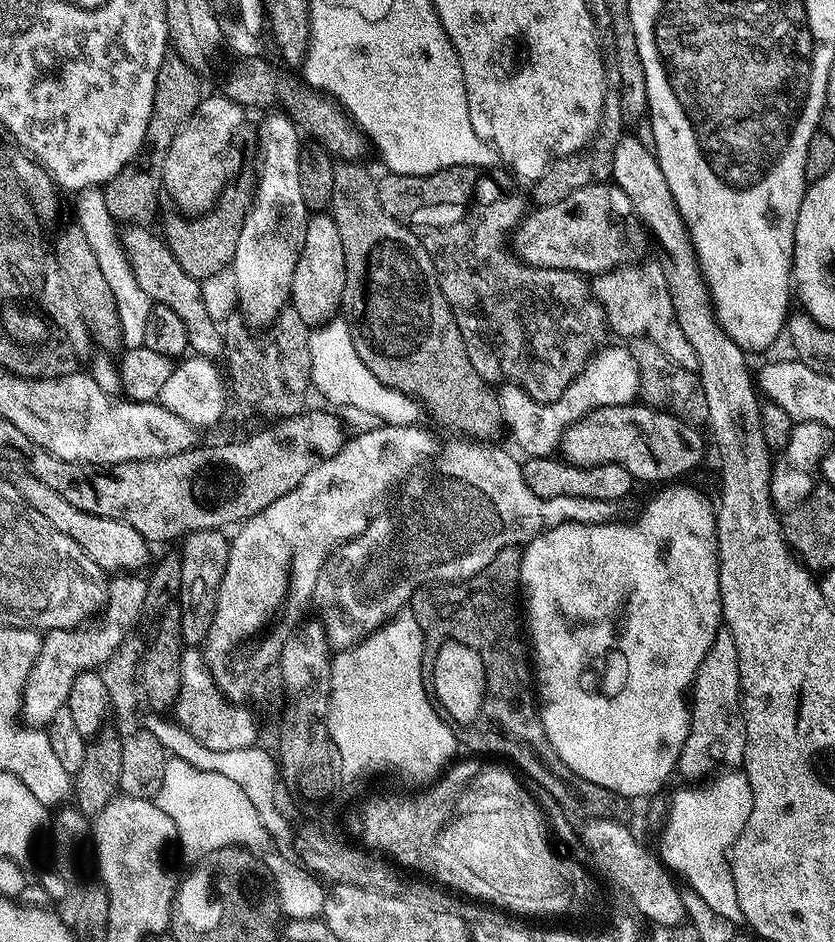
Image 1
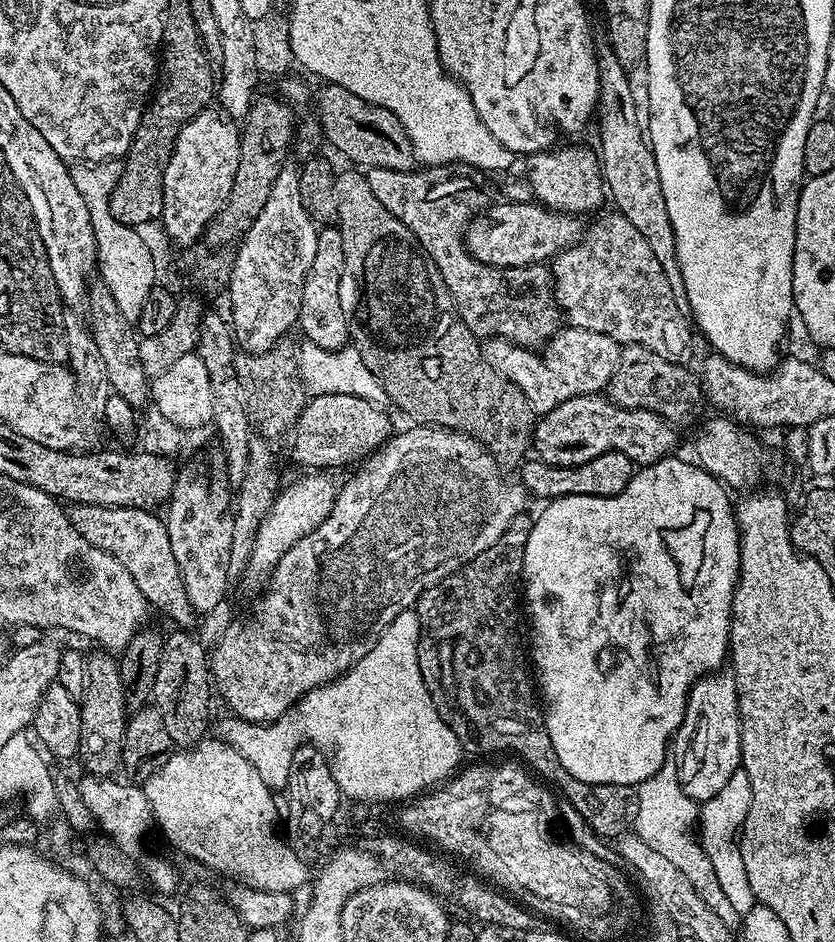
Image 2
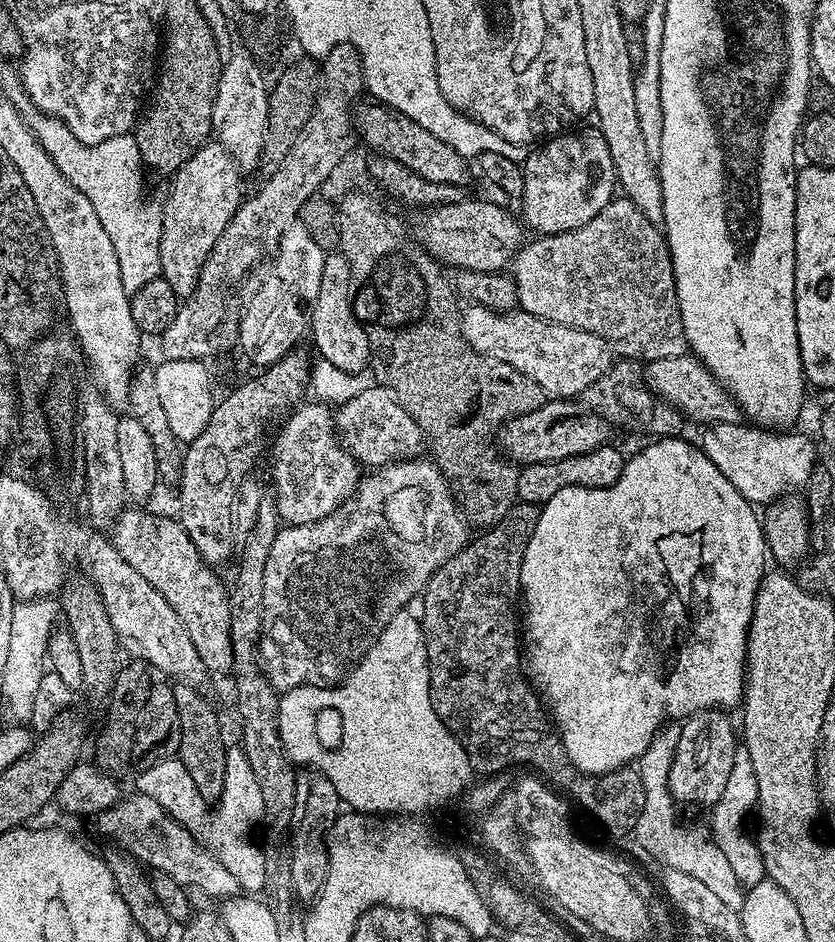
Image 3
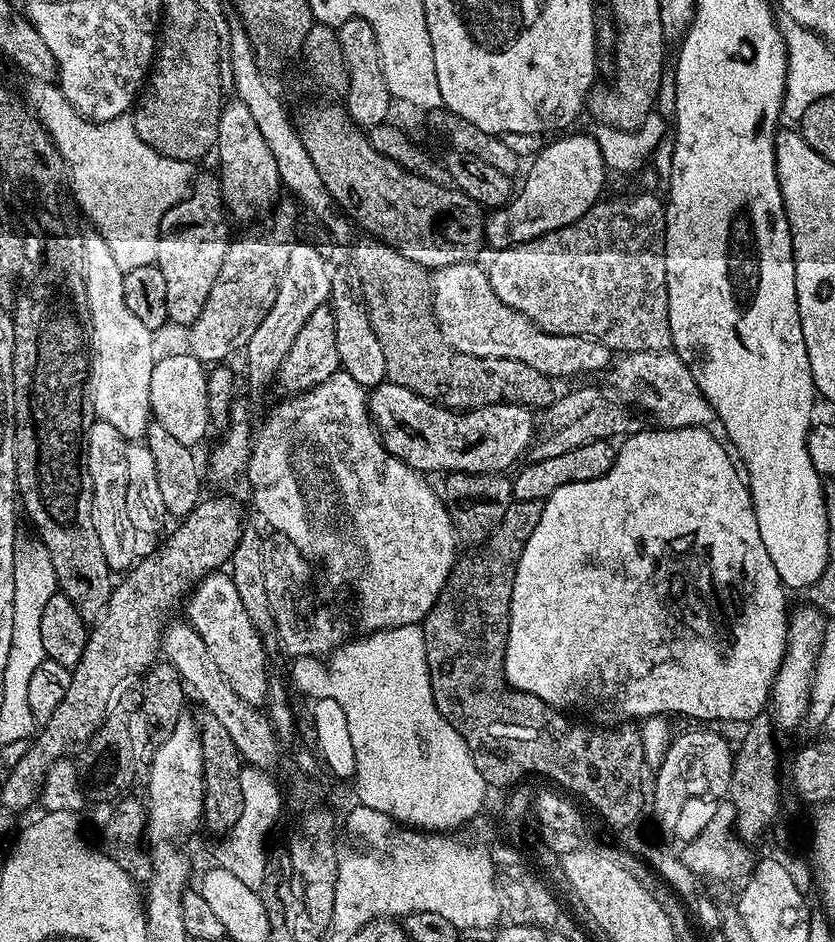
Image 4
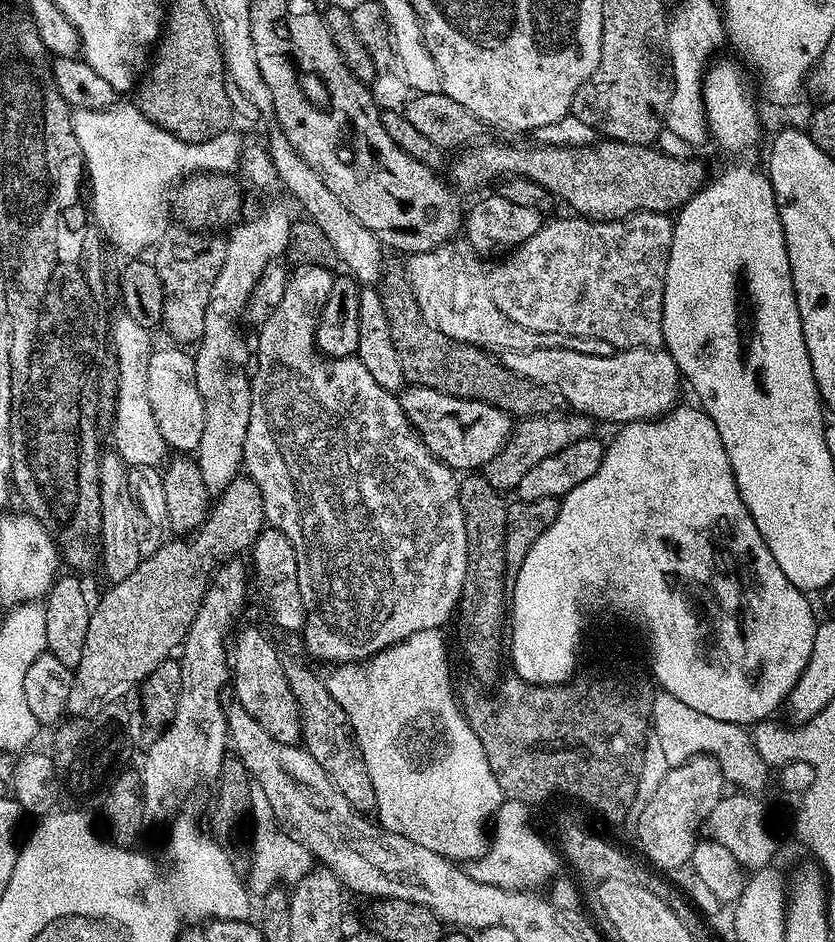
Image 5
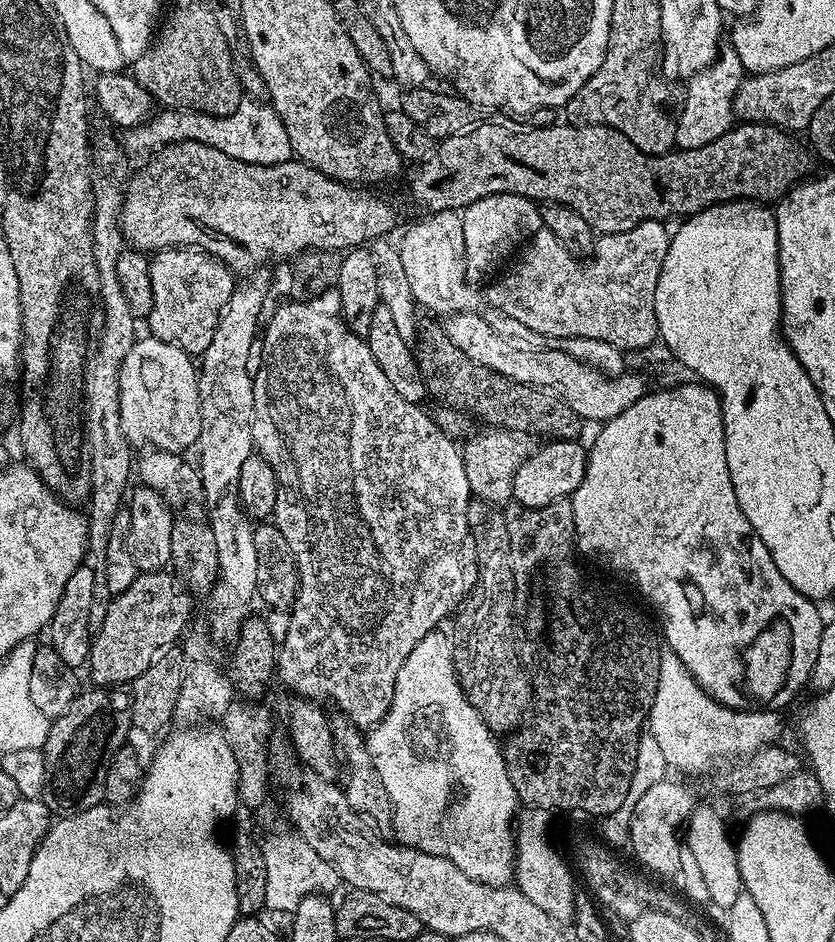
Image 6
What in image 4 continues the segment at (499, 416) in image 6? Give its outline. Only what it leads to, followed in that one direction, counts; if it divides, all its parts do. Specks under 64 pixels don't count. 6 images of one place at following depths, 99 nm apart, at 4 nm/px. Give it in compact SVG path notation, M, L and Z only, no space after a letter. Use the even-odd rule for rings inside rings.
M379 238L363 239L353 246L350 262L358 270L358 279L362 281L362 294L364 295L364 304L368 307L370 326L374 326L374 338L378 338L378 342L382 346L382 354L386 358L386 377L391 383L406 386L406 390L414 390L414 394L418 394L427 400L433 400L435 404L441 404L442 407L453 410L484 408L488 404L520 404L523 408L543 410L556 401L558 389L552 385L555 384L553 377L542 374L542 370L534 370L534 366L526 366L526 362L518 362L510 358L478 358L470 354L462 354L450 347L444 340L442 330L436 321L436 315L432 313L432 278L429 269L424 268L418 262L410 262L410 258L406 258L406 254L398 254L398 250L394 250L388 243Z

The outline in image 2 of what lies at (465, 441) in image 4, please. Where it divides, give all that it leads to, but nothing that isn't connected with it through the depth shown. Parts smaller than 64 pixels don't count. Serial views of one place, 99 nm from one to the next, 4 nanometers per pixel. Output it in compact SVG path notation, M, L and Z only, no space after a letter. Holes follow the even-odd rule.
M350 394L312 396L297 418L290 436L293 462L309 464L312 470L332 470L328 468L340 468L363 456L371 457L394 432L384 410L379 404L354 398ZM593 394L590 396L575 396L554 410L543 413L534 424L534 452L539 459L550 466L582 466L582 462L590 462L590 458L598 458L598 454L621 452L632 460L633 465L656 464L662 458L673 455L676 449L677 429L665 422L658 414L650 410L630 410L618 406L609 400L607 395Z

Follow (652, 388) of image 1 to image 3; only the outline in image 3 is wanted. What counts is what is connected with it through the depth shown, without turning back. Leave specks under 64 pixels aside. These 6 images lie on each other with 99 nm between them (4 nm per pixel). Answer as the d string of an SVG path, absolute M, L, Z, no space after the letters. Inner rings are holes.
M627 358L613 359L612 365L595 382L590 382L582 393L582 404L587 411L598 414L606 423L617 429L626 428L630 432L641 432L644 438L680 436L686 418L672 404L661 400L648 386L646 368L639 360Z

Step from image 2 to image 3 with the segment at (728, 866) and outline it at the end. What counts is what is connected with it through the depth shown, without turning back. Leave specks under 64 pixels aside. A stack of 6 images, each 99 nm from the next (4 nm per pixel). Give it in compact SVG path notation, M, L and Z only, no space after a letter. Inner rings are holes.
M742 744L737 747L735 752L733 769L730 770L730 777L726 781L725 789L722 790L722 796L712 806L712 832L710 834L719 849L722 850L722 854L726 855L726 860L741 887L747 889L753 888L767 877L759 843L753 837L752 839L748 838L741 825L748 810L755 807L756 798L756 779L750 754Z

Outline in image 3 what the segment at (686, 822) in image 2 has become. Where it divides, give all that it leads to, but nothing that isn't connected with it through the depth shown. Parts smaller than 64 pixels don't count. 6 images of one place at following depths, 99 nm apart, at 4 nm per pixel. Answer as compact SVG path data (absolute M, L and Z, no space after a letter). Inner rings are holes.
M669 722L655 732L655 736L640 756L636 769L642 778L643 806L633 828L632 839L634 838L637 846L646 855L660 862L660 865L677 868L690 874L690 878L698 878L698 882L714 890L714 894L718 894L718 898L722 898L722 902L726 902L730 910L739 912L744 904L745 889L735 877L726 855L722 854L722 850L712 838L702 837L698 827L678 822L674 804L676 800L668 789L668 776L680 737L680 724Z

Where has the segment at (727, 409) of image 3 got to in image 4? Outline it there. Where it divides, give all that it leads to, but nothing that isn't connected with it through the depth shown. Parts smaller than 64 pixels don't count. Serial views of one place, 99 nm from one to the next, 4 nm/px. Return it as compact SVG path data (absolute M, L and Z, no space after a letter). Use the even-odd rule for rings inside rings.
M675 351L629 352L617 360L620 361L610 368L615 395L625 405L641 413L649 412L660 428L708 428L716 420L716 411L706 402L698 382L694 382L694 374L686 370Z

